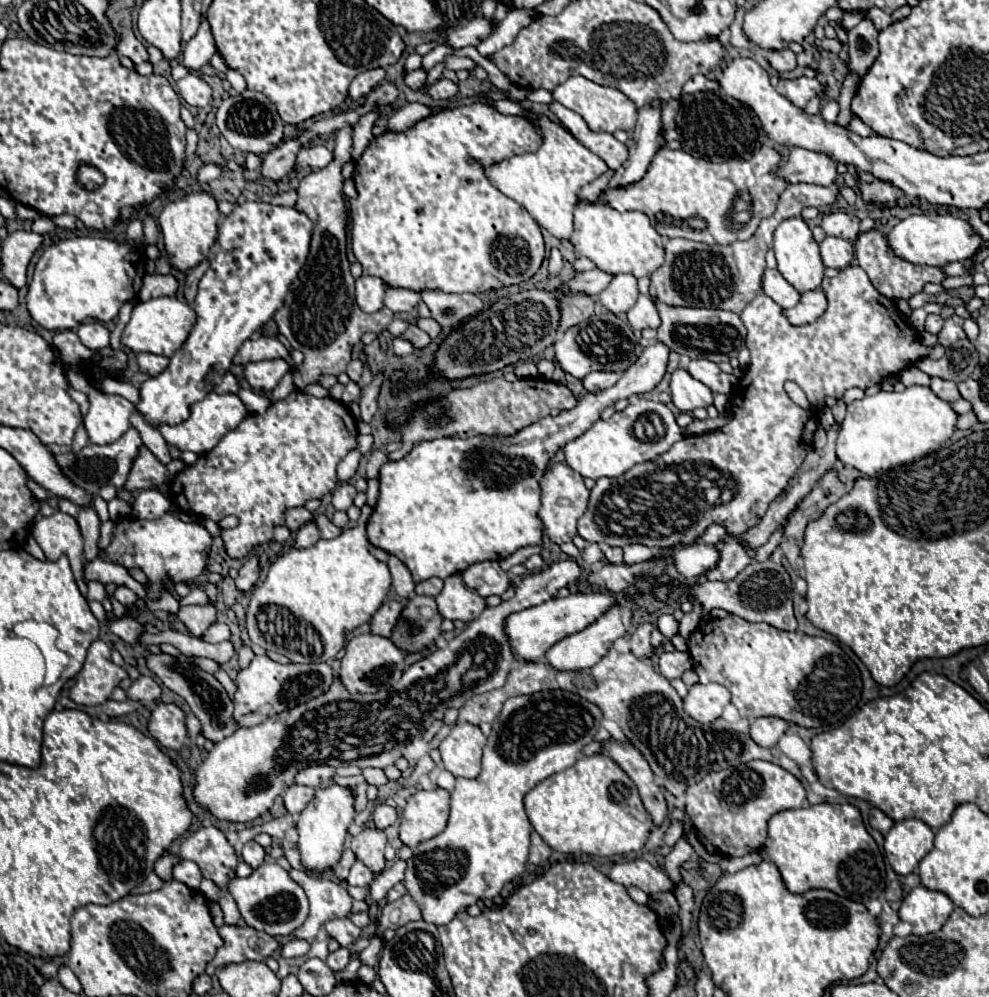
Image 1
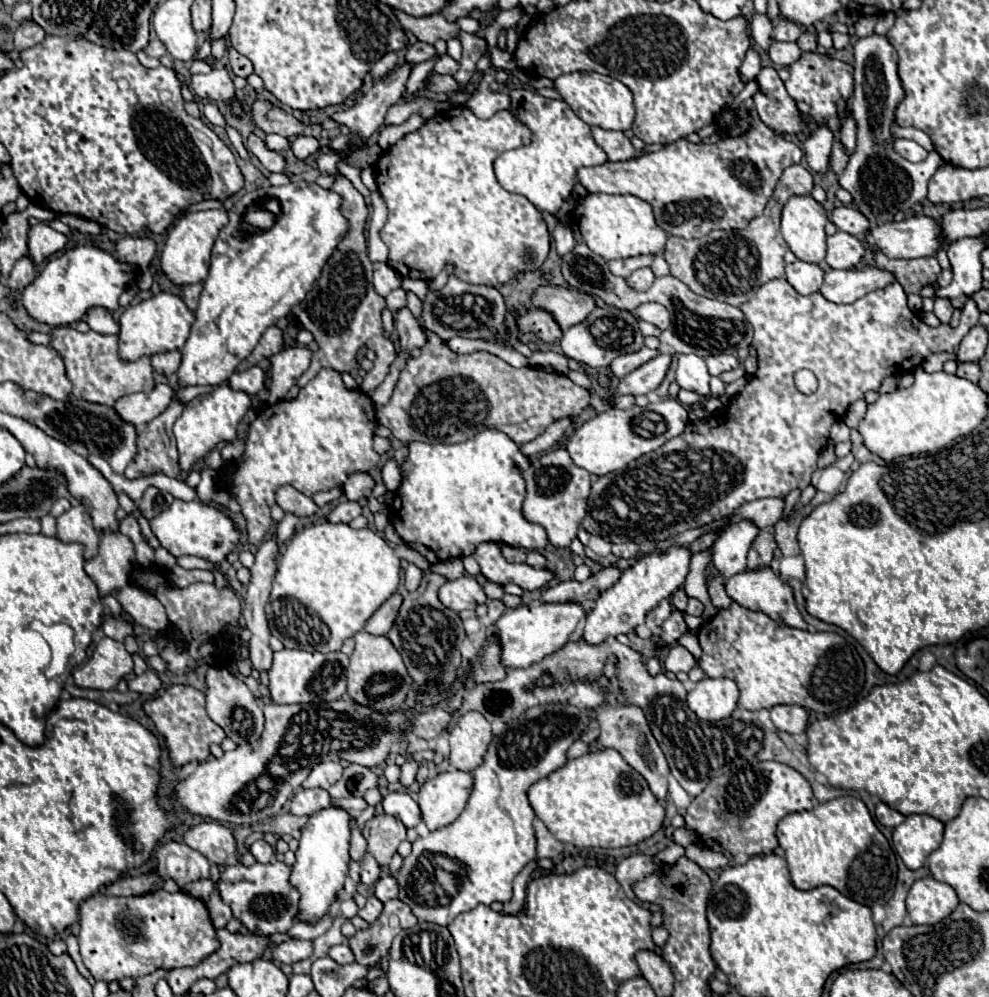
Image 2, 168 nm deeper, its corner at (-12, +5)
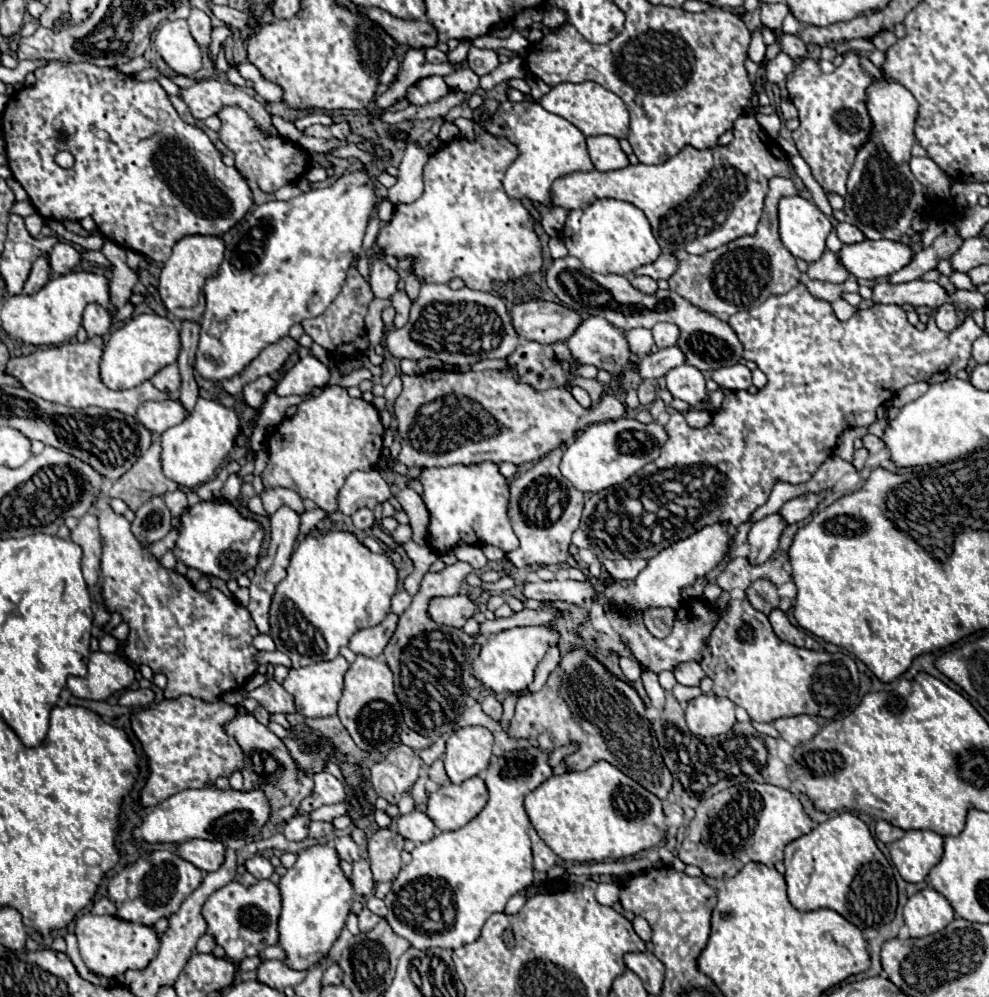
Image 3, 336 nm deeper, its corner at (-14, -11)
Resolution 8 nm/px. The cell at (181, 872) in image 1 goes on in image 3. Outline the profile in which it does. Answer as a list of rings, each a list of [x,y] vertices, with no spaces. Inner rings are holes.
[[[156,850],[150,854],[142,854],[136,862],[126,864],[118,874],[108,878],[106,896],[116,904],[118,918],[134,924],[154,926],[160,918],[168,918],[170,914],[174,914],[184,898],[200,886],[202,878],[202,870],[198,870],[194,864],[168,850]]]

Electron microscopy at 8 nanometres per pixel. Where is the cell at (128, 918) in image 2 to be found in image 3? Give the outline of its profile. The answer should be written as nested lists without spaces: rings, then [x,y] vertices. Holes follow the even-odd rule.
[[[82,914],[76,918],[76,930],[78,948],[84,964],[94,972],[102,974],[106,978],[122,976],[126,970],[142,970],[150,964],[150,960],[158,954],[160,940],[156,938],[154,928],[134,924],[120,920],[116,916],[94,916],[94,914]]]

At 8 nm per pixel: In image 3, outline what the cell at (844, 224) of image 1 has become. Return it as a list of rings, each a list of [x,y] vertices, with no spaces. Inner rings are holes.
[[[848,222],[838,224],[838,226],[836,226],[836,232],[838,232],[838,238],[840,238],[844,244],[856,244],[856,242],[862,242],[862,240],[864,240],[864,234],[862,234],[856,226],[852,226],[852,224],[848,224]]]

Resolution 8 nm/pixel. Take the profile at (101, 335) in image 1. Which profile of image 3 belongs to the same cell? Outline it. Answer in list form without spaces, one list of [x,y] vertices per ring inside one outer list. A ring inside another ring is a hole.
[[[88,304],[82,316],[82,326],[88,336],[104,336],[110,330],[110,312],[100,304]]]

